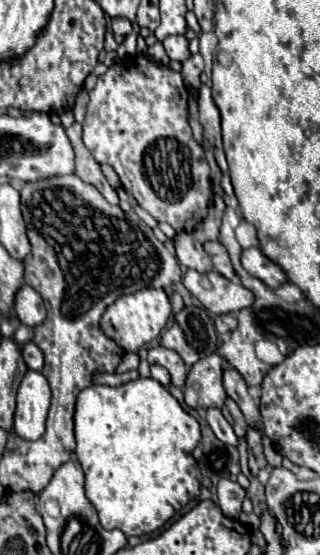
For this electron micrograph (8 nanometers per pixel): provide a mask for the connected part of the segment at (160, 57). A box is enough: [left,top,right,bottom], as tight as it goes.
[148,41,169,65]

